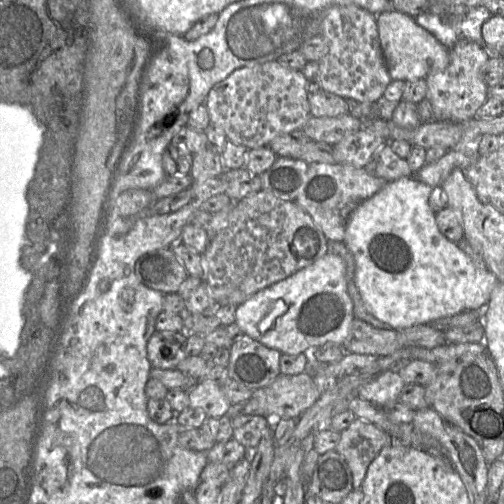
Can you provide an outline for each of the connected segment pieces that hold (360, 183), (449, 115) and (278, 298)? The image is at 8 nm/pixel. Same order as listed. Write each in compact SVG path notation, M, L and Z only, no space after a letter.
M278 157L273 165L259 176L261 190L298 205L312 217L314 223L322 230L329 241L339 242L344 241L347 221L353 210L362 201L372 197L387 184L385 179L369 174L364 167L358 168L342 163L305 162L301 159L288 157Z
M462 39L449 49L449 65L441 71L429 74L426 99L430 102L434 120L464 122L476 117L478 109L488 98L489 86L483 79L483 66L490 59L490 54L476 42Z
M327 253L310 266L274 283L237 306L235 323L244 334L281 354L297 355L311 346L319 347L327 342L343 346L347 341L355 318L353 301L347 290L345 261L336 254Z

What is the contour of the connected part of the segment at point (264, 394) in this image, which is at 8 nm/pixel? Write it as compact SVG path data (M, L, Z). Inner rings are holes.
M302 372L296 375L280 374L266 387L253 390L264 415L271 419L298 419L319 399L321 393L314 383L313 374Z

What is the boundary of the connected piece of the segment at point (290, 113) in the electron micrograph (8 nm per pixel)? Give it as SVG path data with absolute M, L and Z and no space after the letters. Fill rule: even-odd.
M278 61L236 69L211 88L204 104L210 125L221 129L228 141L248 149L267 147L275 137L301 130L311 117L305 76Z

